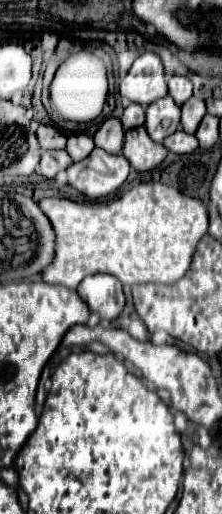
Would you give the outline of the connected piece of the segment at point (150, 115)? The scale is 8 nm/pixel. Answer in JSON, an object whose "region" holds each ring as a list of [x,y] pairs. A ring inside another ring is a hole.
{"region":[[[169,95],[151,103],[147,107],[147,121],[145,121],[151,139],[161,143],[167,135],[171,135],[179,127],[179,117],[181,107],[177,107]]]}

